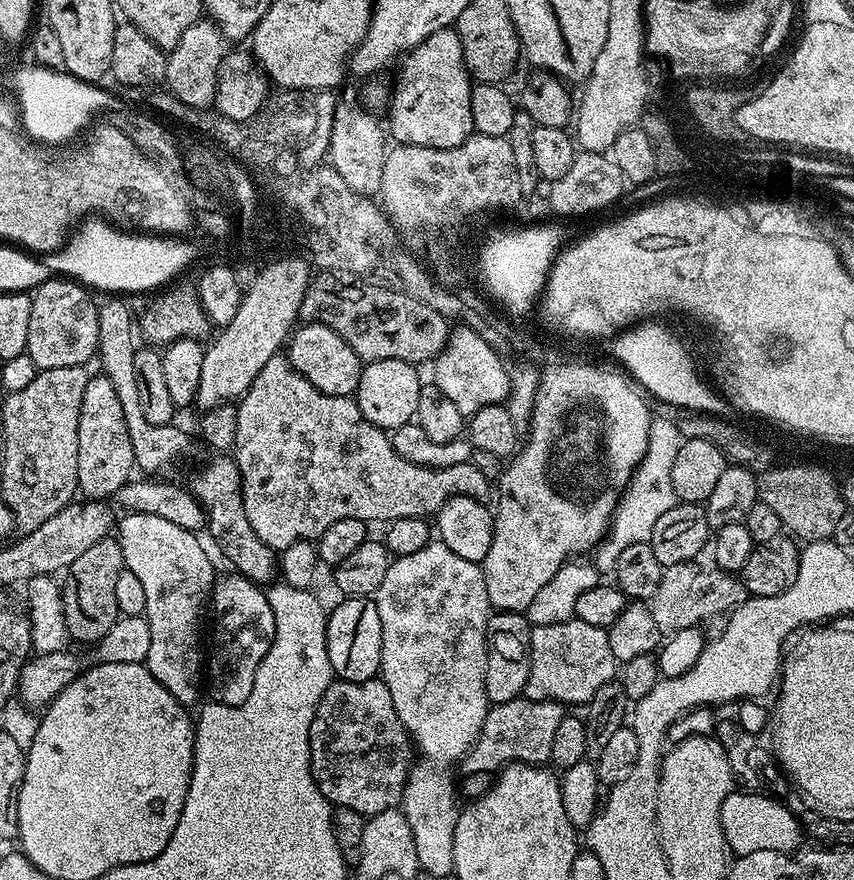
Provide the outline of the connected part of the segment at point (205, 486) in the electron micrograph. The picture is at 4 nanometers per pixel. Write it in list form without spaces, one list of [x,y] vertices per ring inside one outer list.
[[[226,456],[216,458],[195,478],[192,489],[205,507],[207,531],[218,534],[220,548],[235,567],[233,569],[253,583],[271,581],[273,572],[274,575],[276,572],[276,554],[258,538],[250,520],[246,518],[241,472],[235,461]]]

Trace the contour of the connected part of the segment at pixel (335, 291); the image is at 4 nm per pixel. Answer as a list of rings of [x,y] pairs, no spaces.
[[[323,272],[311,277],[302,298],[299,319],[309,324],[325,324],[338,333],[358,354],[362,362],[369,360],[405,360],[407,364],[420,366],[423,360],[435,361],[436,355],[448,345],[450,320],[426,302],[415,301],[406,294],[395,293],[377,282],[354,273]]]

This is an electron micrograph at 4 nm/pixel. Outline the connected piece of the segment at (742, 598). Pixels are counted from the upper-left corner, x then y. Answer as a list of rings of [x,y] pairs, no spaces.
[[[697,561],[675,563],[663,572],[658,590],[649,600],[652,617],[661,635],[671,636],[690,627],[701,627],[702,622],[726,620],[734,609],[750,598],[741,579],[735,574],[724,571],[715,564],[700,564]]]

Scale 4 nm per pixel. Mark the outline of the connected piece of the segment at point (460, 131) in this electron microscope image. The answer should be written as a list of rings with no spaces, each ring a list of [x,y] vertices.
[[[455,27],[430,34],[403,57],[400,81],[391,89],[387,105],[387,131],[396,144],[417,144],[431,148],[453,148],[473,135],[470,94],[474,77],[464,61],[460,35]]]

